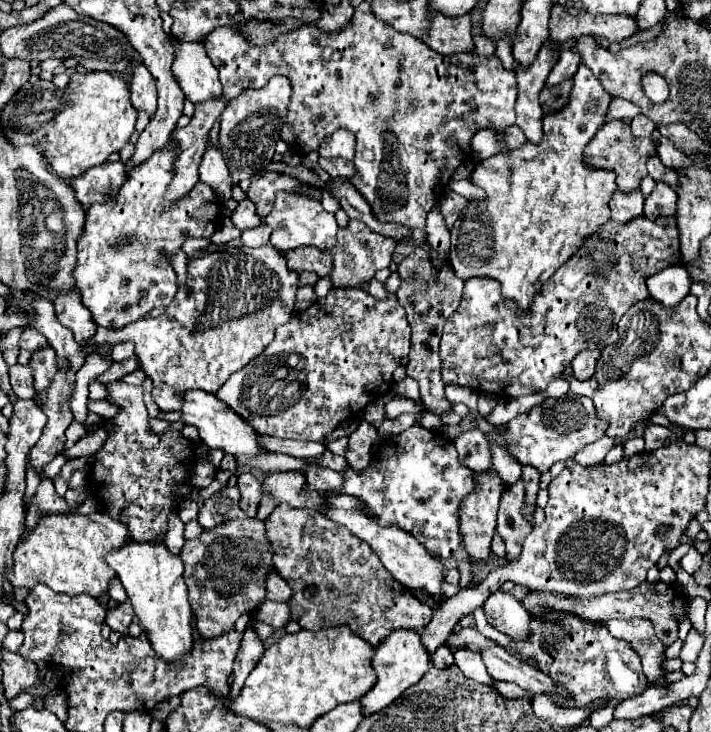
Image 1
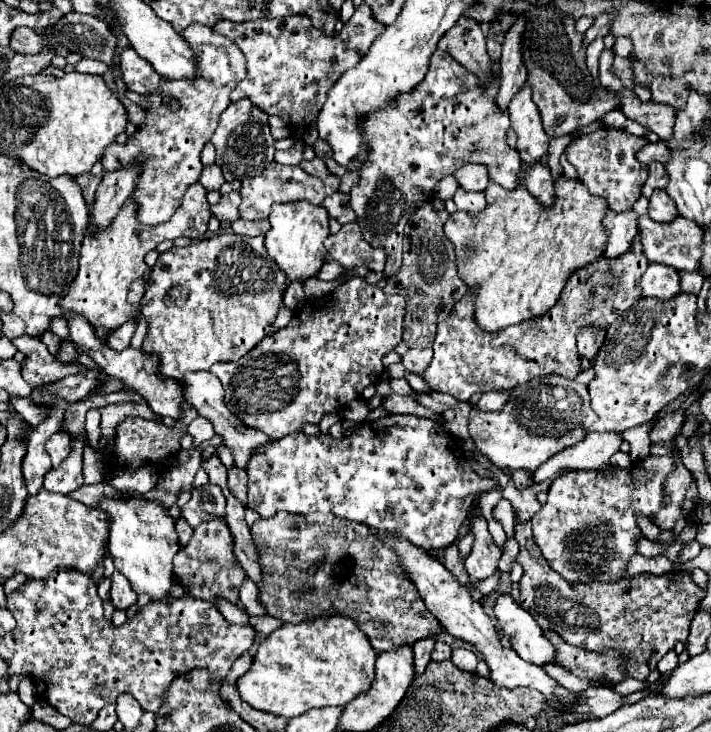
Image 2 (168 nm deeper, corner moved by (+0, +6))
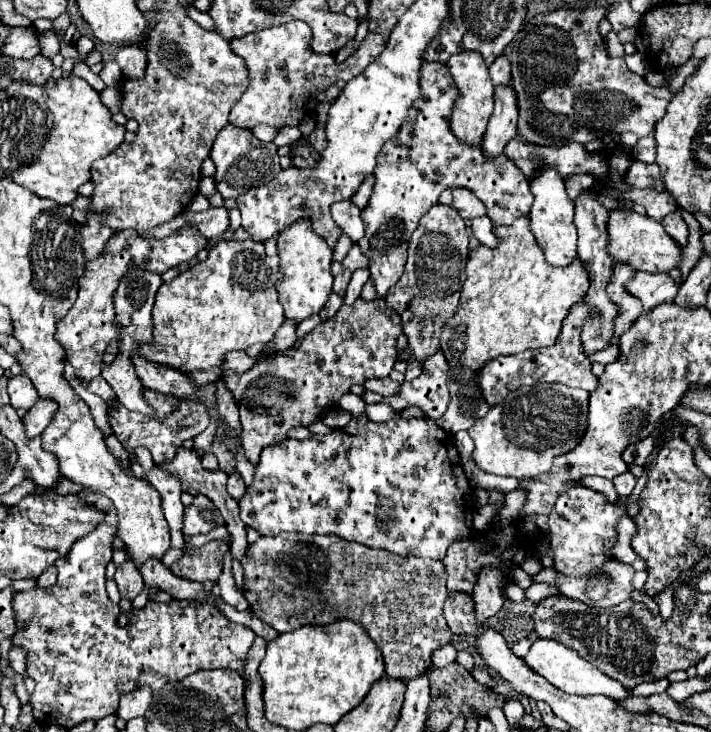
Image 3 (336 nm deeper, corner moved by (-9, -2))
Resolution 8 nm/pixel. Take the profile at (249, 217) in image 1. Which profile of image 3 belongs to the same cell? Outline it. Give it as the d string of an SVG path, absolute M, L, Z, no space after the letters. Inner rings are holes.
M209 208L205 212L193 212L185 210L179 214L171 224L163 224L163 228L153 228L151 232L145 232L143 236L153 236L153 238L165 238L173 234L177 228L181 228L187 222L195 222L199 226L199 232L207 238L219 238L227 228L229 228L229 210L227 208Z

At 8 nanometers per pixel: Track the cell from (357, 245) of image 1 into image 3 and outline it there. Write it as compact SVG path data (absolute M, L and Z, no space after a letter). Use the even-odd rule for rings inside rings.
M353 244L351 250L347 252L345 260L343 260L343 266L345 266L347 270L351 270L351 272L357 270L357 268L367 268L367 266L369 266L369 258L363 256L359 244Z

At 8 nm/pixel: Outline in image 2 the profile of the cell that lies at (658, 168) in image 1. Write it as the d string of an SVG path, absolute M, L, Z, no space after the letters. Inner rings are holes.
M654 162L654 164L648 166L648 180L642 186L642 196L650 198L654 190L664 190L666 184L668 184L668 174L664 170L664 164Z

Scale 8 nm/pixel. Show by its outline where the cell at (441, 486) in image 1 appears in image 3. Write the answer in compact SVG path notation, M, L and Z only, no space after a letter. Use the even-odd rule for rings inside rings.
M365 416L359 418L351 418L351 422L345 428L333 430L331 434L319 436L313 434L309 440L291 440L287 438L285 442L277 444L277 446L267 446L261 452L259 464L255 466L255 478L251 488L247 490L247 496L243 496L243 500L239 502L241 508L241 520L255 528L261 536L277 536L279 532L303 532L303 534L337 534L345 540L353 540L359 544L367 544L371 548L383 548L401 556L423 556L423 558L435 558L441 560L447 552L447 548L459 540L465 540L473 534L473 510L475 510L475 502L473 502L473 486L469 484L469 478L465 476L461 462L459 462L459 454L455 448L453 438L443 432L431 418L427 420L389 420L383 424L375 424L369 422Z

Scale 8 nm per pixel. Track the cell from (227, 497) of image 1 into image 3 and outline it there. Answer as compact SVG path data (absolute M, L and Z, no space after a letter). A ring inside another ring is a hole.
M197 494L193 504L185 508L185 518L183 518L183 534L187 536L197 536L197 534L207 534L217 526L225 526L223 516L217 512L215 504L203 496Z

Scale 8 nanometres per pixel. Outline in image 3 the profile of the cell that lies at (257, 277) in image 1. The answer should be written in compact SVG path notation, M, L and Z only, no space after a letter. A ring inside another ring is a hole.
M223 240L217 242L211 250L205 262L197 262L193 268L181 272L177 278L173 278L171 282L165 282L155 298L155 306L153 306L153 342L149 346L141 348L141 354L151 360L151 362L159 362L161 366L169 366L181 372L193 372L193 370L209 370L213 366L223 366L225 364L225 354L231 350L247 350L251 344L267 344L275 338L275 332L281 328L281 324L285 322L285 314L283 314L283 306L279 302L279 292L275 288L275 282L281 280L281 272L279 272L279 258L277 256L267 256L265 248L261 242L255 240L245 240L245 242L237 242L237 240Z

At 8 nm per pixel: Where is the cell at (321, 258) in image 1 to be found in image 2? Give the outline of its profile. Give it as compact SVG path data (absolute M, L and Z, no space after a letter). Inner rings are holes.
M330 258L330 260L324 262L324 266L322 266L318 278L320 278L320 280L336 280L336 278L340 278L342 272L344 272L344 268L342 268L336 260Z

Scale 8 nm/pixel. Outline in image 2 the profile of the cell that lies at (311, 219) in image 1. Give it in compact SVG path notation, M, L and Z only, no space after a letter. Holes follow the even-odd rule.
M288 202L288 204L274 204L270 212L270 230L266 234L266 252L278 264L282 272L286 272L288 280L304 282L312 276L318 276L326 248L324 238L330 234L328 230L328 212L322 206L314 206L310 202Z

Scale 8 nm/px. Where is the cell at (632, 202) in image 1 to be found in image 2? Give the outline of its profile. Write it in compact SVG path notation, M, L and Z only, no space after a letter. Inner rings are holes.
M634 210L608 212L604 216L602 224L608 230L608 242L606 242L606 250L604 250L606 258L618 258L630 250L636 234L638 234L636 218L638 218L638 214Z

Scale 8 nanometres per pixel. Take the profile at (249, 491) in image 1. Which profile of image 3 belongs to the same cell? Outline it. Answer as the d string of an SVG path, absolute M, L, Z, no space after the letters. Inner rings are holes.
M239 472L229 474L229 480L227 480L227 492L229 492L235 500L241 500L243 494L247 492L247 486L245 486L243 478L239 476Z

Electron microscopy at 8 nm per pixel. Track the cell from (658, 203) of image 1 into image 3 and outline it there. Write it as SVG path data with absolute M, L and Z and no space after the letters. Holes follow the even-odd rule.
M675 210L671 214L667 214L663 220L661 220L661 226L665 228L665 232L669 236L673 236L673 240L679 240L679 244L687 244L687 236L689 236L689 228L681 216L681 210Z

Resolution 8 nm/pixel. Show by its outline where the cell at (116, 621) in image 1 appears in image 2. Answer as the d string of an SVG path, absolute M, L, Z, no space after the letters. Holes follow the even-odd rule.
M114 572L110 580L112 580L110 600L112 600L114 608L126 610L128 606L132 606L138 600L138 594L134 592L134 588L130 588L130 584L126 584L126 578L120 572Z

